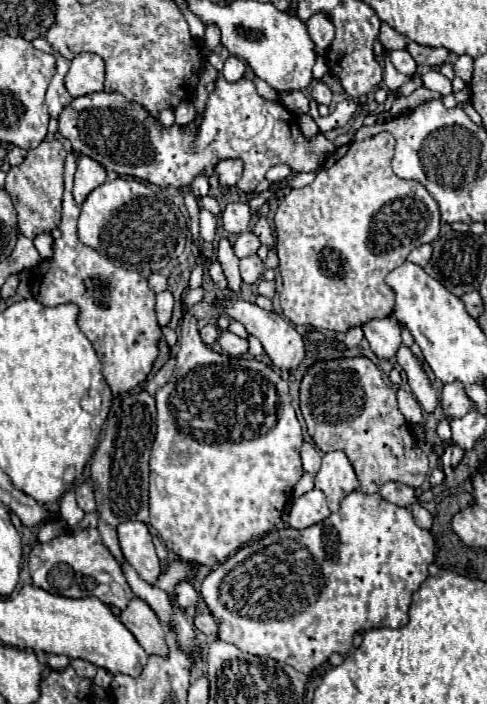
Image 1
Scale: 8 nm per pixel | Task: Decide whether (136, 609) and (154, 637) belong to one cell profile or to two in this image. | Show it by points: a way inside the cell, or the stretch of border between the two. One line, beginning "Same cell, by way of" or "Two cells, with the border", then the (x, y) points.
Same cell, by way of (156, 627)

